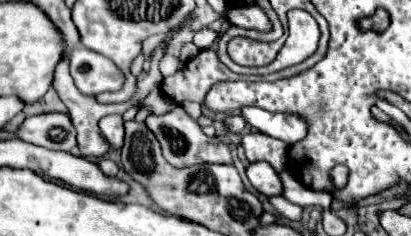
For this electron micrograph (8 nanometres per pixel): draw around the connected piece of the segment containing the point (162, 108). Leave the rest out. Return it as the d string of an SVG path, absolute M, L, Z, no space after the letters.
M155 88L155 92L151 92L151 96L147 96L147 100L143 100L141 106L151 106L155 114L163 114L163 112L169 112L175 104L171 104L167 100L167 96L163 96L163 92L159 92L159 88Z

